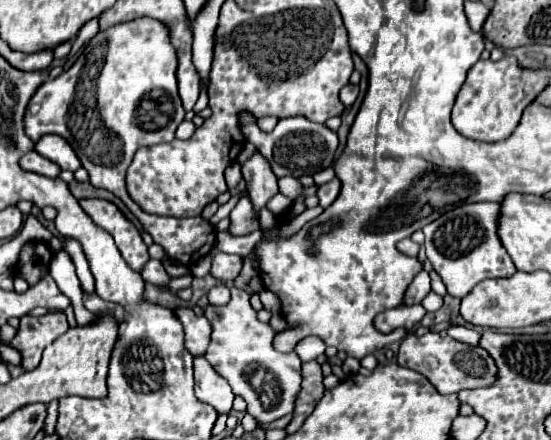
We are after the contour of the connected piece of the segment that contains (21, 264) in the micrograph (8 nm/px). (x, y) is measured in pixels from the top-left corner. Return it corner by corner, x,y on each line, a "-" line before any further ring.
28,240
18,254
16,262
16,272
20,278
24,278
30,286
38,284
48,272
50,272
50,262
54,258
54,252
50,250
48,244
44,242
34,242

